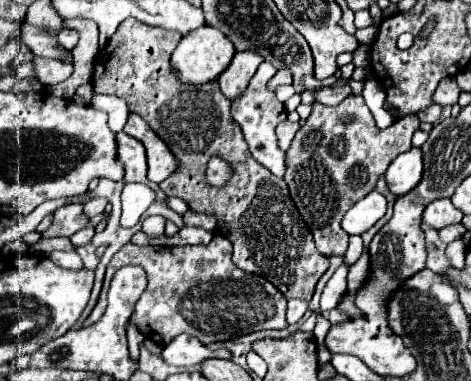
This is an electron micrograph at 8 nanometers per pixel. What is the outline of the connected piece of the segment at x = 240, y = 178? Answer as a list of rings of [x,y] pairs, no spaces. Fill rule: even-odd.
[[[131,17],[125,19],[95,59],[95,93],[125,99],[129,109],[143,117],[169,145],[181,169],[159,183],[161,191],[181,197],[193,211],[217,215],[217,227],[233,243],[233,263],[239,269],[265,277],[285,299],[299,297],[311,301],[317,281],[329,269],[329,257],[323,257],[315,249],[313,235],[291,201],[285,181],[273,177],[263,165],[253,161],[241,129],[231,119],[231,101],[219,91],[219,83],[185,85],[177,79],[169,57],[179,39],[181,33],[177,31],[149,27]],[[213,155],[227,161],[233,169],[231,179],[223,187],[205,183],[205,165]]]

